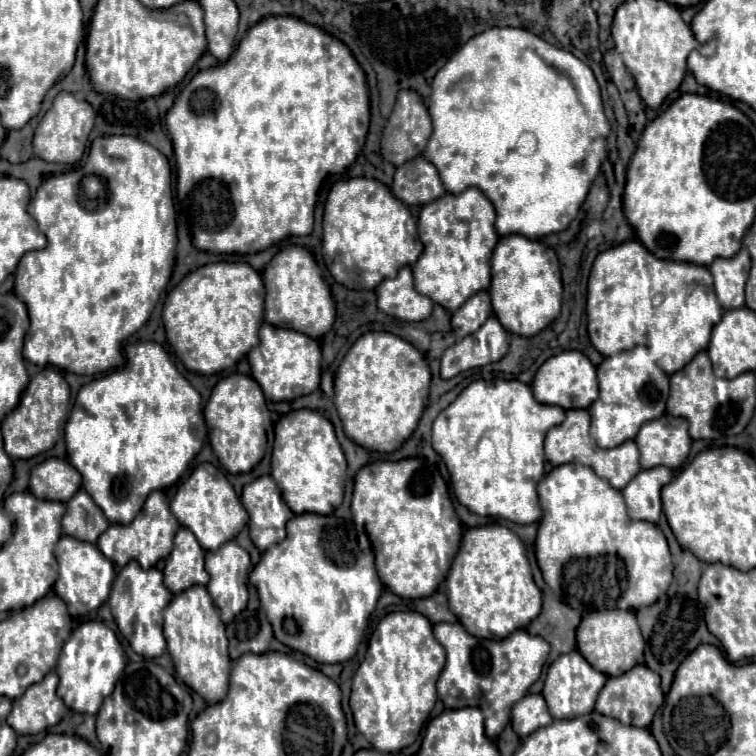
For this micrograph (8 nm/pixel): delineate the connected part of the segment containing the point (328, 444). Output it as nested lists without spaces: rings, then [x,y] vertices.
[[[299,409],[283,415],[275,425],[275,439],[271,455],[271,477],[277,481],[281,495],[293,513],[317,513],[329,515],[343,501],[343,471],[347,469],[347,461],[343,449],[335,437],[333,425],[327,417],[313,409]]]

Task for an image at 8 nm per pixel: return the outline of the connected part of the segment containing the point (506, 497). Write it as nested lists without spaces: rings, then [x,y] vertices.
[[[493,379],[493,381],[473,381],[465,387],[459,397],[443,409],[433,421],[433,449],[445,461],[455,497],[461,505],[477,515],[501,517],[513,523],[535,523],[541,517],[541,507],[537,499],[537,483],[545,473],[543,439],[545,433],[565,419],[565,409],[557,405],[541,405],[535,401],[529,385],[521,381]]]

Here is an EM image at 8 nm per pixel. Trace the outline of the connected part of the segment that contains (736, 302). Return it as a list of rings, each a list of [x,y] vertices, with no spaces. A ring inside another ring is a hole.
[[[743,247],[733,259],[715,259],[709,267],[715,279],[715,293],[723,309],[737,309],[745,305],[745,283],[751,269],[751,257]]]

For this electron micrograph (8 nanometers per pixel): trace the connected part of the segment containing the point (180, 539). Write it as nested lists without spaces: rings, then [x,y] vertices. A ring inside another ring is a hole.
[[[187,527],[175,535],[175,547],[165,561],[165,585],[171,593],[181,593],[191,585],[207,585],[209,575],[203,567],[205,551]]]

